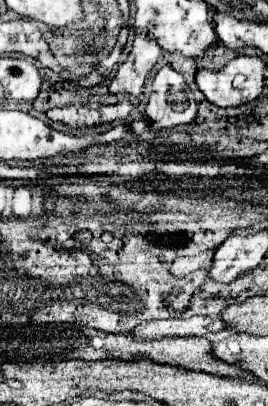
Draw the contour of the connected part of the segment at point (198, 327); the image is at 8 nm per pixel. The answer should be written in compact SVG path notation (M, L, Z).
M191 316L153 320L133 330L135 338L161 338L161 336L207 336L229 328L221 316Z

